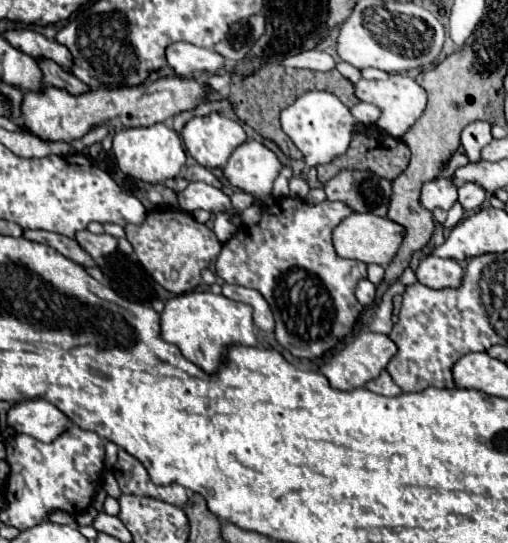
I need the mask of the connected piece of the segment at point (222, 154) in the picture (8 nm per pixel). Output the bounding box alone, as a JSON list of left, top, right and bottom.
[181,112,247,168]

